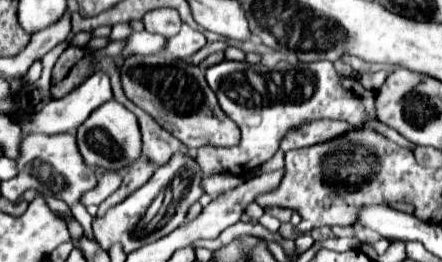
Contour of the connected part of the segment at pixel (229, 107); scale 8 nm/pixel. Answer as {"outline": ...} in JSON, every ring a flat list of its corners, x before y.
{"outline":[[223,60,207,68,205,74,221,108,239,126,241,142,227,150,215,146,199,148,197,160,203,174,249,174,279,150,279,142,287,130,297,128,307,120,333,118,345,120,351,126,365,126,367,122,377,120,377,94,373,90,365,90,357,78,339,76,329,60,299,62,297,66,279,62,273,70,261,64]]}

